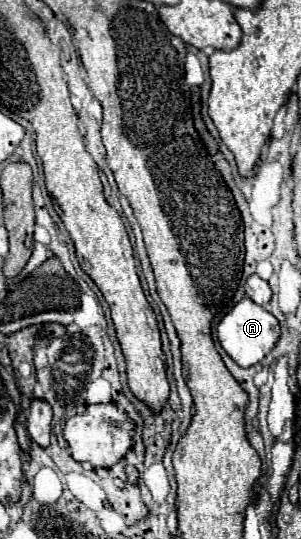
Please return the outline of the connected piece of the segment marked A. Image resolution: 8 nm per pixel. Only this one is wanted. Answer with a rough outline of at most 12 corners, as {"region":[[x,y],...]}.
{"region":[[244,297],[218,323],[222,349],[252,367],[276,345],[278,319]]}

